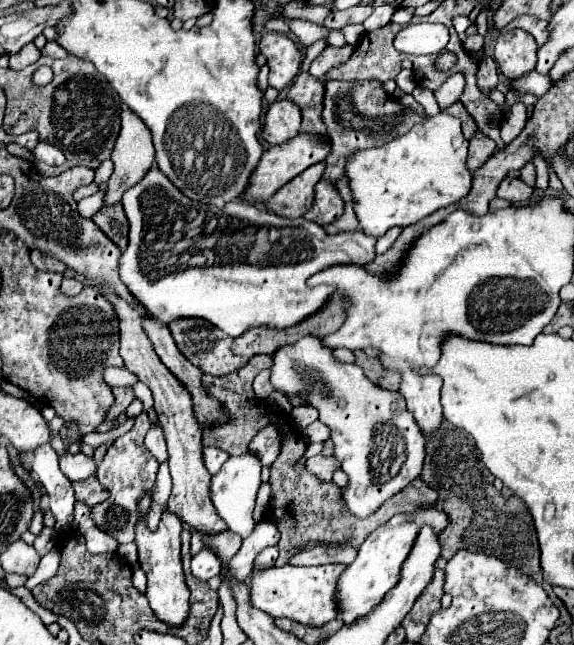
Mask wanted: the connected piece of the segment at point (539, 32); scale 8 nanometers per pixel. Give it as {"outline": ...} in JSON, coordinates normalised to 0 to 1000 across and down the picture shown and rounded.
{"outline":[[[906,26],[906,29],[892,33],[882,45],[875,45],[875,51],[899,45],[899,42],[913,42],[920,51],[927,51],[927,57],[934,57],[934,67],[944,70],[951,64],[951,39],[955,39],[955,33],[941,33],[934,26]]]}

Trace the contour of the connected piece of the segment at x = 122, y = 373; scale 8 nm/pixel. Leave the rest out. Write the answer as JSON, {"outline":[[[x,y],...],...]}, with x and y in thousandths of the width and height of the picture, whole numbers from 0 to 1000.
{"outline":[[[192,569],[192,572],[185,572],[185,591],[188,594],[195,594],[195,600],[206,600],[206,597],[233,597],[237,591],[240,591],[240,584],[233,581],[233,578],[226,578],[223,572],[199,572],[199,569]]]}

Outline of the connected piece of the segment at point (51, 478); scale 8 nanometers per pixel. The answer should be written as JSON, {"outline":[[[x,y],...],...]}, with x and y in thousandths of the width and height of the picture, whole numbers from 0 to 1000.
{"outline":[[[73,690],[59,699],[56,736],[70,746],[84,767],[84,789],[91,792],[101,826],[118,823],[129,805],[129,758],[101,724],[101,705],[87,690]]]}

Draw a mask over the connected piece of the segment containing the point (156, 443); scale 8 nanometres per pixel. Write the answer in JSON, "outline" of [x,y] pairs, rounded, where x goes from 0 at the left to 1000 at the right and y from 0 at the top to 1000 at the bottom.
{"outline":[[[268,653],[268,659],[261,662],[258,674],[254,674],[254,693],[265,699],[265,705],[286,718],[293,712],[293,702],[289,702],[289,684],[286,684],[286,668],[279,665],[279,656]]]}

